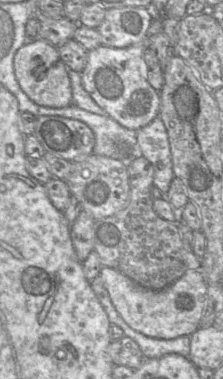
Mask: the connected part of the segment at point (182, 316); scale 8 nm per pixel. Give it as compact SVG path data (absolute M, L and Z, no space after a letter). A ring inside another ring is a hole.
M102 266L100 277L116 311L135 331L153 338L191 336L199 328L206 302L207 282L200 269L188 270L162 290L144 288L120 271Z

